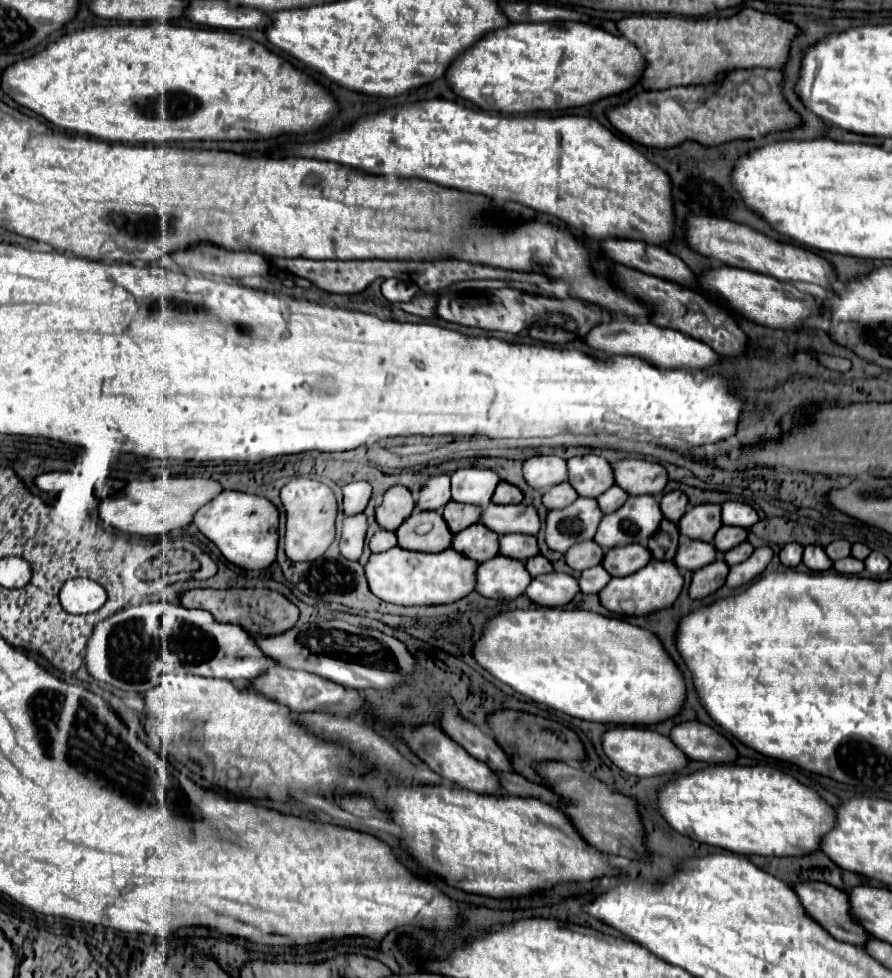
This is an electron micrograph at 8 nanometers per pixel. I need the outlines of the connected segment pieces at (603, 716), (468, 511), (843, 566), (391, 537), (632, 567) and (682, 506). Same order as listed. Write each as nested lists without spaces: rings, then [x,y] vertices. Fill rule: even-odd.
[[[550,607],[504,611],[486,621],[480,639],[472,647],[472,655],[480,667],[524,697],[584,721],[652,725],[676,715],[686,695],[682,673],[664,653],[656,635],[642,627],[630,625],[628,621],[610,619],[592,611]]]
[[[450,501],[450,503],[444,505],[444,509],[442,509],[442,517],[444,517],[444,521],[448,523],[450,531],[452,531],[452,533],[458,533],[458,531],[466,529],[468,525],[480,521],[480,507]]]
[[[844,557],[844,559],[838,559],[834,561],[834,569],[838,573],[846,573],[846,575],[858,575],[864,571],[864,563],[854,559],[854,557]]]
[[[378,529],[370,539],[370,551],[372,553],[382,553],[382,551],[388,551],[392,547],[396,547],[396,535],[392,531]]]
[[[632,543],[632,545],[624,545],[624,547],[612,547],[606,551],[602,567],[612,575],[612,577],[622,577],[622,575],[630,575],[638,569],[642,569],[648,561],[650,561],[650,553],[646,547]]]
[[[670,491],[670,493],[664,493],[660,497],[660,509],[664,513],[664,517],[668,517],[670,521],[678,523],[680,517],[686,513],[686,505],[688,505],[688,499],[682,491]]]

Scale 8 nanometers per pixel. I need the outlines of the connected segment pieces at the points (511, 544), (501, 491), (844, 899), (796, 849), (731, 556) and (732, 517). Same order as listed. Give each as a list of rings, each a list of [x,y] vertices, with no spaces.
[[[512,533],[512,535],[502,535],[498,541],[500,541],[500,553],[506,557],[526,561],[528,557],[538,555],[538,545],[534,535]]]
[[[500,481],[494,495],[492,495],[492,501],[494,503],[500,503],[500,505],[506,505],[506,503],[522,503],[522,491],[506,481]]]
[[[802,881],[792,883],[790,887],[798,895],[806,915],[834,939],[860,947],[868,941],[868,933],[852,919],[848,911],[848,895],[844,891],[820,881]]]
[[[724,763],[724,765],[702,767],[690,775],[680,775],[660,785],[656,811],[674,831],[694,841],[722,847],[738,855],[784,857],[784,855],[800,855],[800,853],[816,851],[820,833],[824,833],[824,829],[828,829],[828,821],[832,821],[832,807],[826,801],[822,801],[814,789],[798,783],[794,777],[768,765],[742,767],[742,765]]]
[[[744,541],[744,543],[736,545],[736,547],[732,547],[728,553],[724,553],[724,561],[732,567],[732,565],[736,565],[740,561],[746,561],[752,555],[752,551],[754,551],[754,547],[748,541]]]
[[[738,501],[722,503],[722,523],[724,525],[736,525],[736,527],[750,529],[756,521],[758,521],[758,515],[750,505],[738,503]]]

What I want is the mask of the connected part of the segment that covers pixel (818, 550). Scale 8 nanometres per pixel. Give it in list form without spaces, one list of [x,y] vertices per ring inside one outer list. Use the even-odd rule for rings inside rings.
[[[808,545],[804,547],[804,565],[812,571],[828,571],[832,569],[832,561],[824,553],[820,545]]]

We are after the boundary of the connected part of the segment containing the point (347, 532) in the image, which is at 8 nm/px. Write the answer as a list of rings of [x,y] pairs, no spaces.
[[[362,513],[344,517],[342,523],[342,537],[340,537],[340,553],[346,559],[358,561],[364,547],[364,535],[366,535],[366,517]]]

